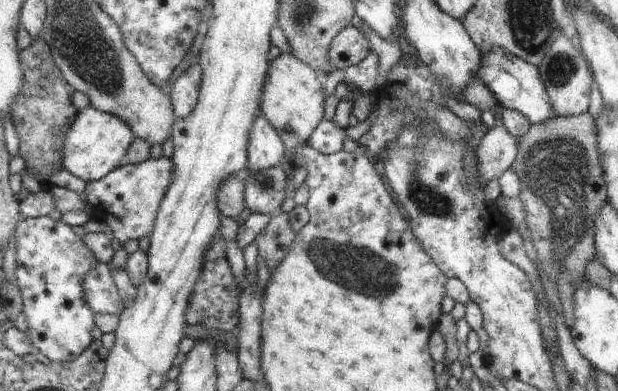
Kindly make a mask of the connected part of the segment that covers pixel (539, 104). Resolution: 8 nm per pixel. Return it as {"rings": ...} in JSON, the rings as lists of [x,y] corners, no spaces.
{"rings":[[[493,46],[487,52],[479,51],[479,58],[481,58],[481,62],[479,62],[479,67],[477,68],[477,78],[494,95],[497,106],[502,109],[517,111],[525,116],[530,124],[543,122],[553,117],[549,96],[545,94],[545,87],[541,82],[536,66],[520,58],[515,58],[513,54],[505,52],[499,46]]]}

